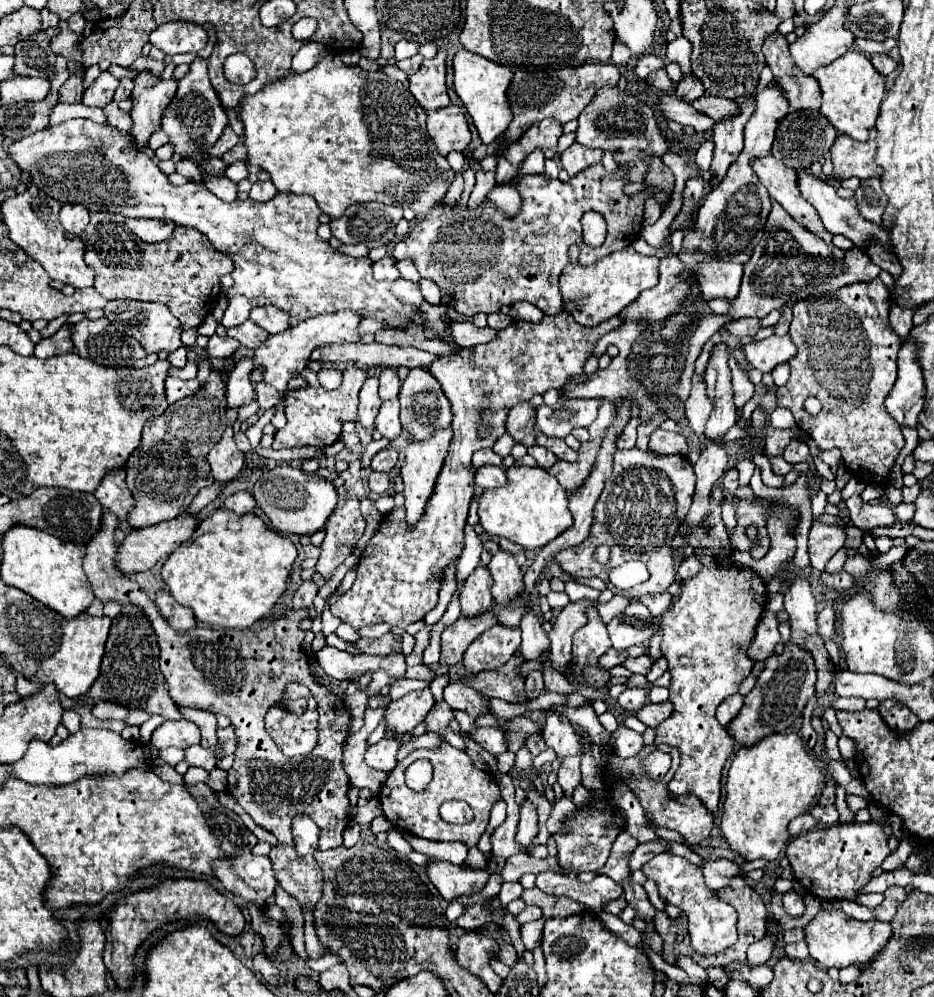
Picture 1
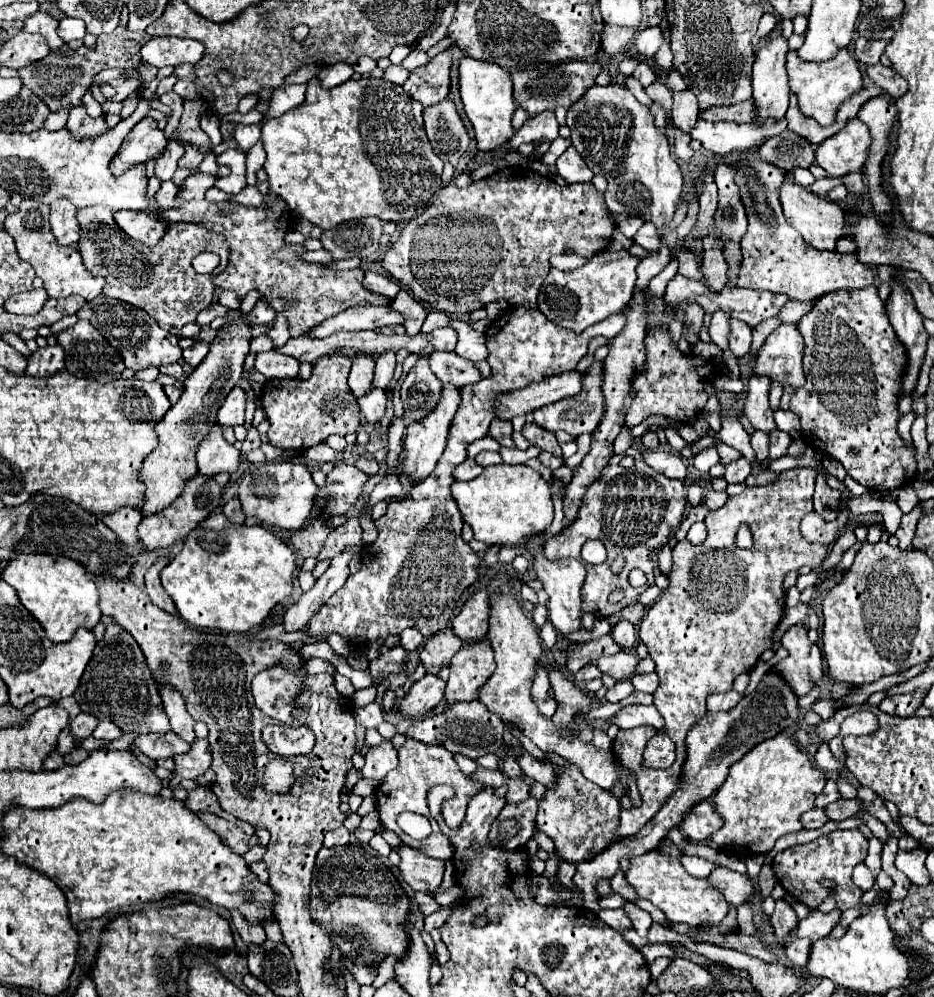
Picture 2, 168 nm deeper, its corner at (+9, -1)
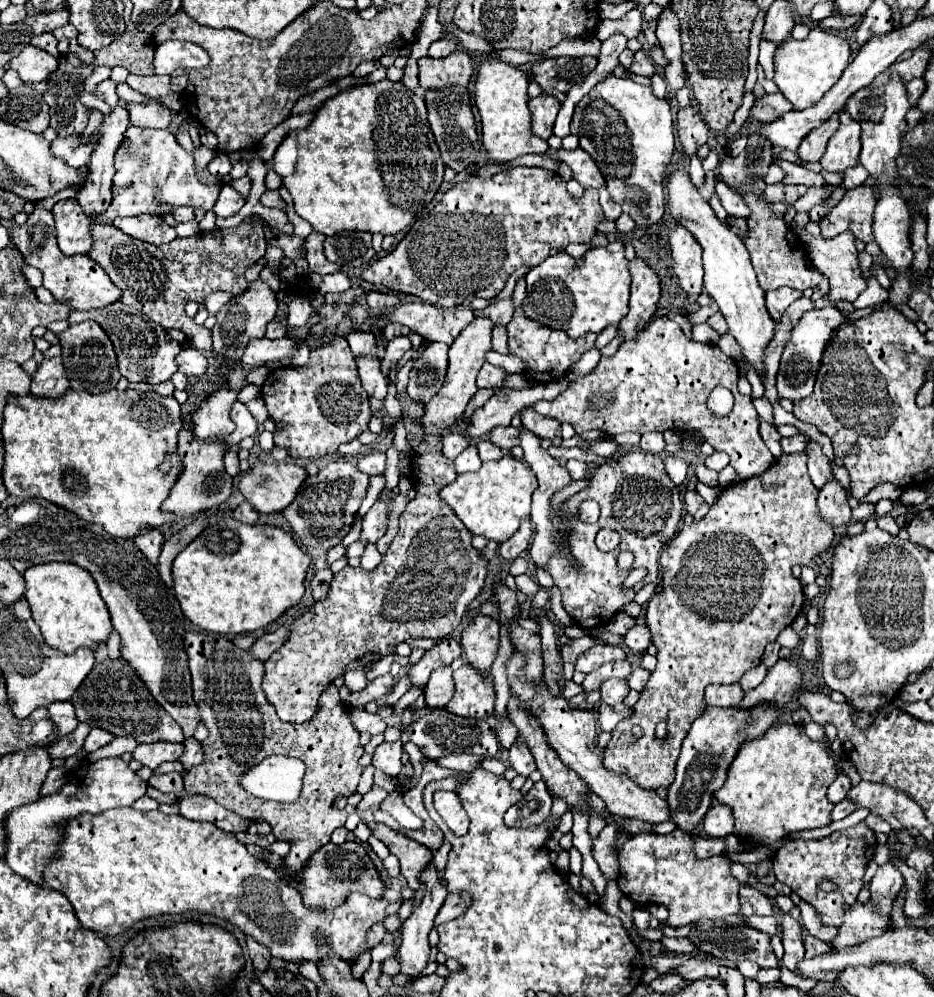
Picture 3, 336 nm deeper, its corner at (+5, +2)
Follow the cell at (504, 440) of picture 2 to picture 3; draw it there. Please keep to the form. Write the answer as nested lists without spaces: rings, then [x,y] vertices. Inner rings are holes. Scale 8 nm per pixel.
[[[497,426],[497,428],[491,430],[489,440],[499,448],[509,450],[509,448],[519,444],[519,430],[513,428],[513,426]]]

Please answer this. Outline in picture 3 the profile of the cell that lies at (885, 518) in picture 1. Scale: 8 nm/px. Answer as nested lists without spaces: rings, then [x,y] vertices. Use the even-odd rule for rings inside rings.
[[[809,444],[809,462],[807,462],[807,468],[809,468],[809,476],[813,480],[813,484],[817,489],[823,488],[825,482],[829,482],[829,478],[832,477],[832,469],[827,464],[827,457],[821,452],[821,448],[817,444]]]

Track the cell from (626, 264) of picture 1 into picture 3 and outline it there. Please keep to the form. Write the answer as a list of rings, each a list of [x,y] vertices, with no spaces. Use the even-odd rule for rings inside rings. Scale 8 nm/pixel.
[[[611,242],[609,246],[591,248],[585,252],[585,264],[581,268],[575,266],[573,256],[567,252],[559,252],[555,256],[549,256],[539,266],[531,268],[525,276],[527,280],[527,298],[525,298],[525,314],[529,314],[533,320],[541,320],[541,324],[557,330],[565,330],[571,338],[579,338],[587,332],[599,334],[603,328],[611,324],[619,324],[625,312],[629,310],[629,288],[631,288],[631,272],[629,272],[629,260],[625,258],[625,246],[623,242]]]

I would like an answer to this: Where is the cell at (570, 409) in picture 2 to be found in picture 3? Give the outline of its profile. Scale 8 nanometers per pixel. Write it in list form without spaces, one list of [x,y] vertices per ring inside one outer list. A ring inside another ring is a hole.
[[[661,316],[661,318],[655,318],[641,332],[641,336],[637,340],[633,340],[633,344],[621,344],[613,356],[601,358],[601,362],[597,364],[597,368],[591,374],[571,382],[567,392],[563,392],[561,396],[557,396],[551,402],[541,400],[533,408],[547,418],[555,418],[559,422],[571,424],[577,434],[583,434],[589,430],[599,430],[607,436],[615,436],[615,434],[623,434],[623,432],[641,432],[643,434],[649,430],[659,430],[659,432],[699,430],[715,450],[725,452],[731,458],[731,466],[737,470],[737,476],[745,480],[745,478],[763,474],[769,468],[769,464],[773,462],[773,454],[767,450],[767,446],[759,434],[759,416],[751,402],[751,396],[739,394],[737,380],[739,380],[737,362],[733,358],[725,356],[719,350],[719,346],[687,340],[677,322],[669,320],[667,316]],[[715,386],[725,386],[735,396],[733,412],[729,412],[723,418],[715,416],[707,408],[707,396],[711,394],[711,390]]]

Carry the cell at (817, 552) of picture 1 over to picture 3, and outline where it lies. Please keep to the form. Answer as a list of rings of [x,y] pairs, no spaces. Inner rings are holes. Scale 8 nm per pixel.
[[[831,478],[829,484],[825,484],[819,490],[817,498],[819,516],[823,522],[827,522],[831,528],[841,528],[851,522],[851,508],[847,504],[847,492],[841,488],[841,484]]]

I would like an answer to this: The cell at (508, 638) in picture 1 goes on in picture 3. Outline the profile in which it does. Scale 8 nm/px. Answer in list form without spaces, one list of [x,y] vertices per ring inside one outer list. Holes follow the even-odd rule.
[[[463,664],[455,674],[455,694],[447,710],[465,718],[485,718],[493,714],[495,690],[493,678],[485,676],[471,664]]]

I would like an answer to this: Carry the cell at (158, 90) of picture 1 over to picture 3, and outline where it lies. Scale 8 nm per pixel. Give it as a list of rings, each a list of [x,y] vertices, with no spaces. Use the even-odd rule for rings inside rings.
[[[129,128],[121,148],[115,154],[115,178],[113,178],[113,202],[107,212],[101,214],[101,222],[111,222],[117,216],[137,216],[143,212],[149,214],[169,214],[171,208],[165,206],[193,206],[211,210],[219,198],[219,190],[223,182],[209,174],[209,170],[195,170],[193,154],[189,154],[169,130],[155,130],[155,128]]]

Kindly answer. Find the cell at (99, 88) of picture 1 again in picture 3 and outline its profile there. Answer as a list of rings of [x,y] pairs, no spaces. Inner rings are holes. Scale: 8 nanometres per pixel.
[[[93,132],[89,138],[85,138],[83,134],[71,134],[65,138],[55,138],[51,142],[53,154],[61,156],[61,160],[65,160],[69,166],[83,166],[89,162],[93,148],[99,144],[99,134]]]

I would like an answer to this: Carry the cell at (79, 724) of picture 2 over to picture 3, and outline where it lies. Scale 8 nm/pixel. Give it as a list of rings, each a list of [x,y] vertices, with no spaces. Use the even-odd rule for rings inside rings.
[[[79,724],[71,734],[59,738],[51,748],[49,748],[49,756],[51,758],[69,758],[73,754],[77,754],[85,742],[85,736],[89,734],[89,726],[87,724]]]

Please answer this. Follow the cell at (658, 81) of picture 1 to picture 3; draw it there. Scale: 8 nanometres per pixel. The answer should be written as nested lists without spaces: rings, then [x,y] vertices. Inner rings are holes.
[[[643,50],[635,52],[633,56],[633,64],[631,64],[631,72],[633,74],[641,74],[641,76],[655,76],[655,66],[651,64],[651,60],[647,58],[647,54]]]

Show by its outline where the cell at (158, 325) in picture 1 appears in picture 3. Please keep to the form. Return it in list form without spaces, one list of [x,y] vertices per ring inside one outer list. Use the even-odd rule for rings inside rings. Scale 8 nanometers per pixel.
[[[113,302],[105,308],[97,310],[71,310],[69,324],[83,322],[83,320],[95,320],[109,336],[109,340],[115,346],[115,354],[119,360],[119,372],[129,382],[149,382],[159,384],[163,380],[169,380],[173,372],[177,372],[175,356],[181,352],[181,344],[175,342],[165,328],[161,328],[157,322],[149,320],[141,310],[135,310],[123,302]]]

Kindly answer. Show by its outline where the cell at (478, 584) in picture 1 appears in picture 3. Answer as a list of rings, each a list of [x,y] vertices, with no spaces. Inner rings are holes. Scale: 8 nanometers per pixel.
[[[483,614],[473,616],[461,634],[461,648],[465,660],[485,674],[489,672],[491,662],[495,660],[497,644],[499,644],[499,622],[491,616]]]

